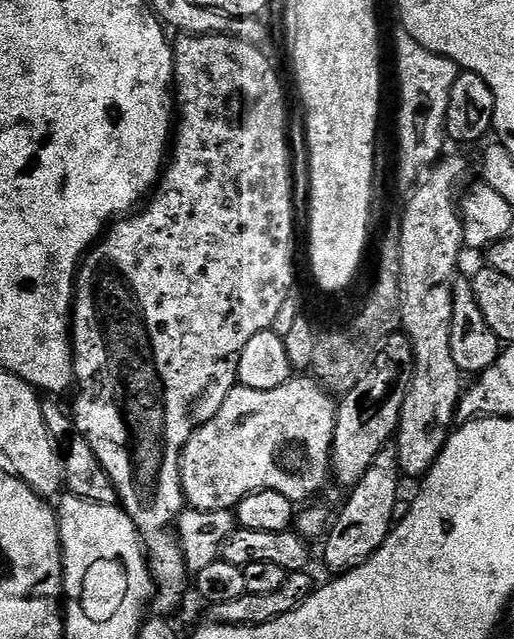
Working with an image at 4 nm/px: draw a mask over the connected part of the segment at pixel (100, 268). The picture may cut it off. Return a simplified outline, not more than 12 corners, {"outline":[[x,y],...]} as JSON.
{"outline":[[180,34],[174,139],[80,261],[70,412],[190,588],[180,459],[293,291],[263,47]]}

